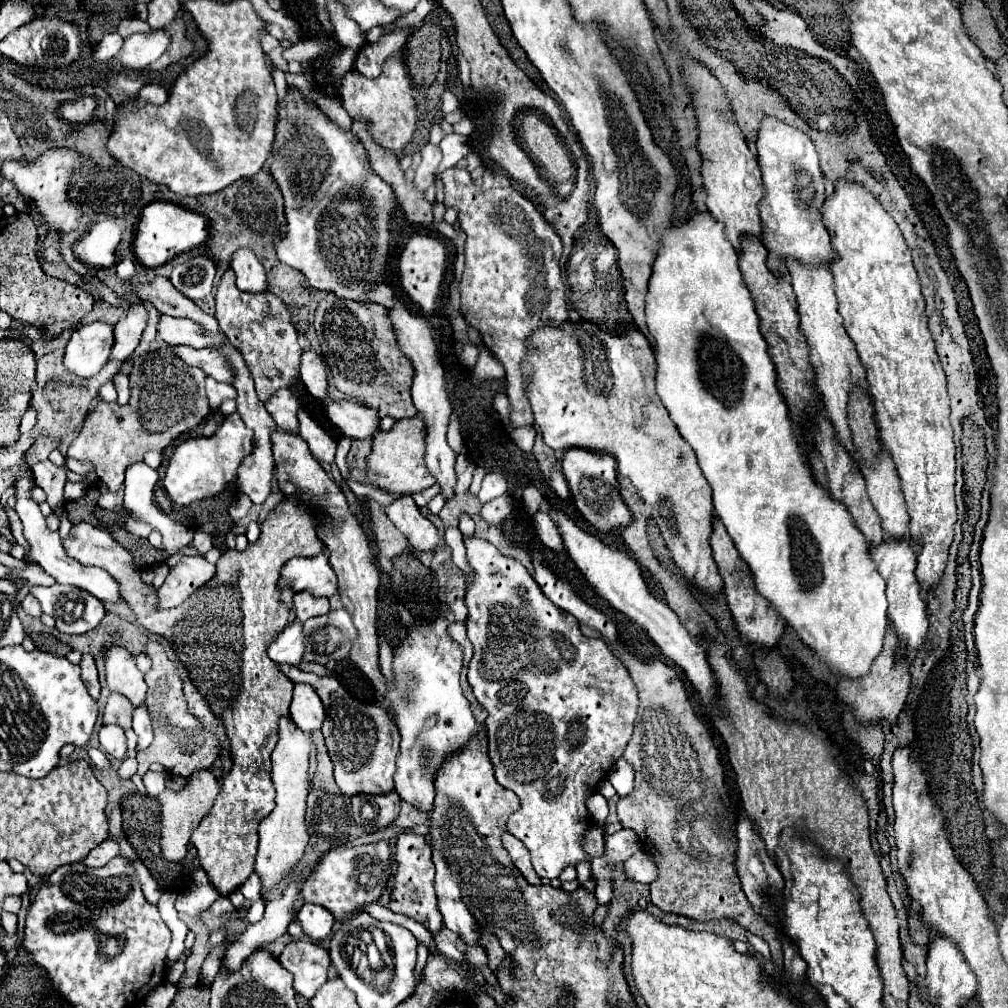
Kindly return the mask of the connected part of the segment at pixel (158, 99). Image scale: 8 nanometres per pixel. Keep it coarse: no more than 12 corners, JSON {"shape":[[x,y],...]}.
{"shape":[[145,84],[139,98],[153,104],[163,104],[169,96],[161,84]]}

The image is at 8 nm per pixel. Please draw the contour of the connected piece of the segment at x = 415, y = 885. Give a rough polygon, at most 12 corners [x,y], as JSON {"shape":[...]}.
{"shape":[[405,828],[395,842],[391,910],[443,926],[431,846]]}

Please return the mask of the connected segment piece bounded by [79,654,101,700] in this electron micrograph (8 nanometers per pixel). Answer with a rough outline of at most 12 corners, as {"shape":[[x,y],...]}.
{"shape":[[83,654],[81,680],[97,700],[101,688],[93,656]]}

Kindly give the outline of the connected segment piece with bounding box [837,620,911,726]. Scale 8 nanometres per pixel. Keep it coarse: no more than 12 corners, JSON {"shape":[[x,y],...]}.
{"shape":[[889,620],[871,672],[839,678],[837,696],[865,726],[895,724],[909,660]]}

